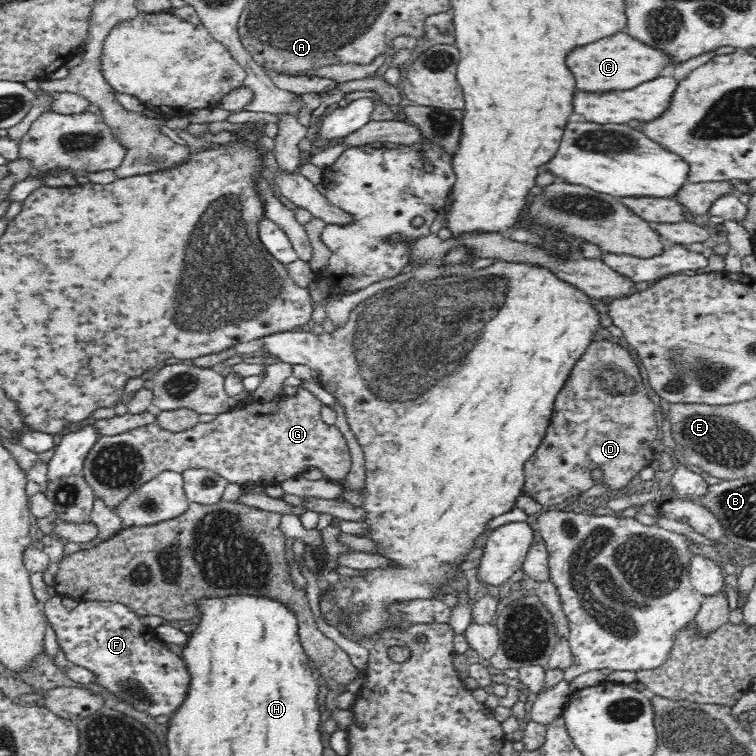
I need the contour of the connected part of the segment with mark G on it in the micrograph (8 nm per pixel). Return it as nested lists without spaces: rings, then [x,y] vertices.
[[[298,386],[298,393],[296,396],[280,396],[271,402],[262,403],[254,401],[252,403],[239,404],[238,407],[226,412],[224,414],[219,414],[216,420],[208,423],[198,423],[195,424],[192,428],[184,431],[166,431],[162,427],[158,426],[155,422],[146,426],[140,426],[134,428],[135,430],[130,430],[129,432],[124,432],[123,434],[118,434],[115,436],[102,436],[98,438],[96,445],[90,450],[90,453],[86,457],[86,460],[83,464],[82,475],[85,478],[85,481],[88,483],[88,486],[91,486],[94,491],[95,498],[101,498],[102,502],[108,507],[111,511],[114,512],[115,509],[119,508],[119,505],[122,505],[122,500],[126,496],[130,496],[134,490],[138,490],[142,484],[150,482],[152,478],[156,478],[158,474],[165,470],[178,471],[180,474],[183,470],[189,468],[206,468],[212,469],[218,473],[218,475],[226,478],[229,482],[236,482],[241,486],[244,485],[257,485],[257,484],[279,484],[283,480],[294,479],[295,477],[300,476],[303,472],[306,472],[308,468],[318,468],[322,472],[322,476],[328,481],[333,482],[342,482],[342,479],[348,474],[350,470],[350,453],[347,446],[347,442],[344,439],[344,436],[340,433],[340,430],[332,424],[326,424],[322,421],[321,418],[321,409],[323,408],[322,402],[310,393],[306,388],[301,388]]]

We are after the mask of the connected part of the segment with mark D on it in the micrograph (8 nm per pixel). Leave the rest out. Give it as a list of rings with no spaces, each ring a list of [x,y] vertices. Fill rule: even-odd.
[[[607,339],[592,341],[573,368],[554,402],[550,428],[546,430],[542,444],[526,462],[523,470],[525,482],[522,494],[530,495],[544,507],[562,504],[592,488],[596,484],[592,478],[594,470],[603,472],[602,484],[606,487],[618,489],[626,486],[642,468],[650,466],[655,455],[650,445],[661,435],[656,425],[656,408],[650,390],[644,389],[639,368],[630,356],[630,350]]]

